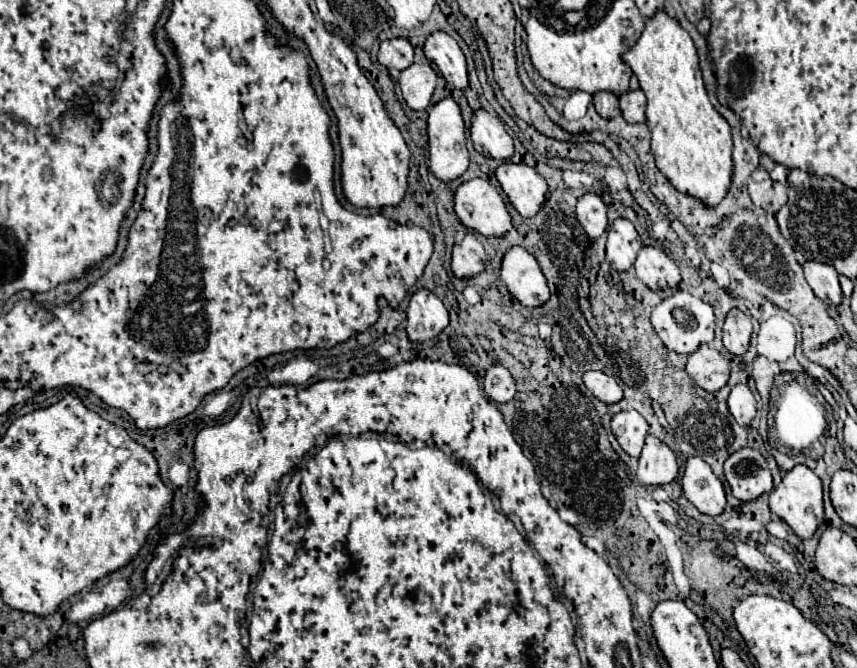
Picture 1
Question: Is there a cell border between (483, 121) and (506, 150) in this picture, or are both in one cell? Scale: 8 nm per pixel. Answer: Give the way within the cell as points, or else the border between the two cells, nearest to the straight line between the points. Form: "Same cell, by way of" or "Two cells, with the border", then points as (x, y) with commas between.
Same cell, by way of (494, 133)

